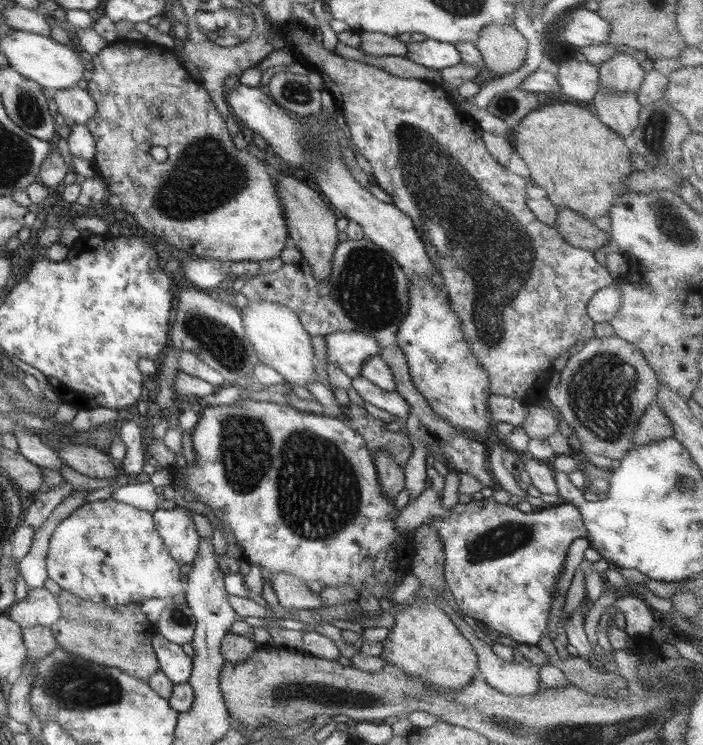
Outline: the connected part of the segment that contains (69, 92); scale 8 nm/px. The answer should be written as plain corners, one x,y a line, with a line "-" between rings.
75,87
54,92
53,98
58,106
58,112
69,123
86,125
86,122
90,122
96,116
98,105
86,90

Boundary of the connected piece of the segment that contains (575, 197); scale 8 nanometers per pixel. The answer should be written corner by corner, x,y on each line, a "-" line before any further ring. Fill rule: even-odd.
559,99
540,110
528,112
520,120
519,126
512,126
511,142
515,152
520,155
530,170
532,183
544,188
548,199
559,208
554,227
558,229
560,236
568,244
588,251
601,250
607,246
610,243
611,234
598,228
592,219
608,215
610,208
623,194
628,193
624,178
633,172
630,160
632,142
606,126
590,110

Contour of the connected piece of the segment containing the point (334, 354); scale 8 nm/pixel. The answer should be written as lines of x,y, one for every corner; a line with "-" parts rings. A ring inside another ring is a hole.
336,331
324,335
327,364
338,363
350,378
360,376
364,360
380,354
376,337
360,331

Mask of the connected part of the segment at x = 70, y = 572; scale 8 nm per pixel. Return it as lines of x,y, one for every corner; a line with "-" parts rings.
112,497
108,500
87,502
78,508
71,516
61,521
48,545
48,577
56,581
62,590
80,599
115,607
128,603
140,604
145,598
167,599
185,594
183,582
180,580
181,565
172,559
163,540
160,539
153,514
118,502

